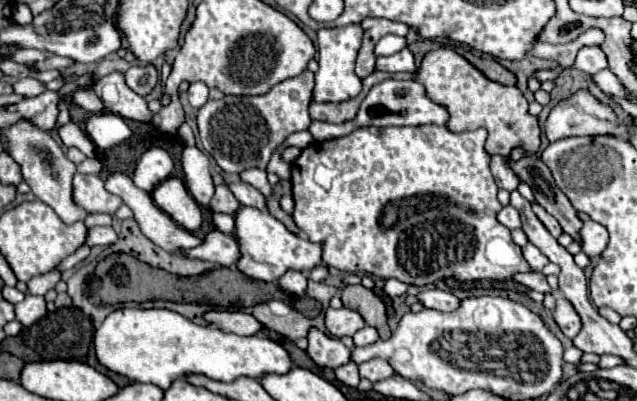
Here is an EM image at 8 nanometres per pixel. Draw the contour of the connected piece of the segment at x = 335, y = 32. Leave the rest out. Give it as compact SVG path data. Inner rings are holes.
M348 25L338 29L320 29L318 31L318 71L316 71L316 87L314 87L314 101L326 103L326 101L346 101L360 93L362 83L354 73L354 61L356 53L362 45L362 27L360 25Z

